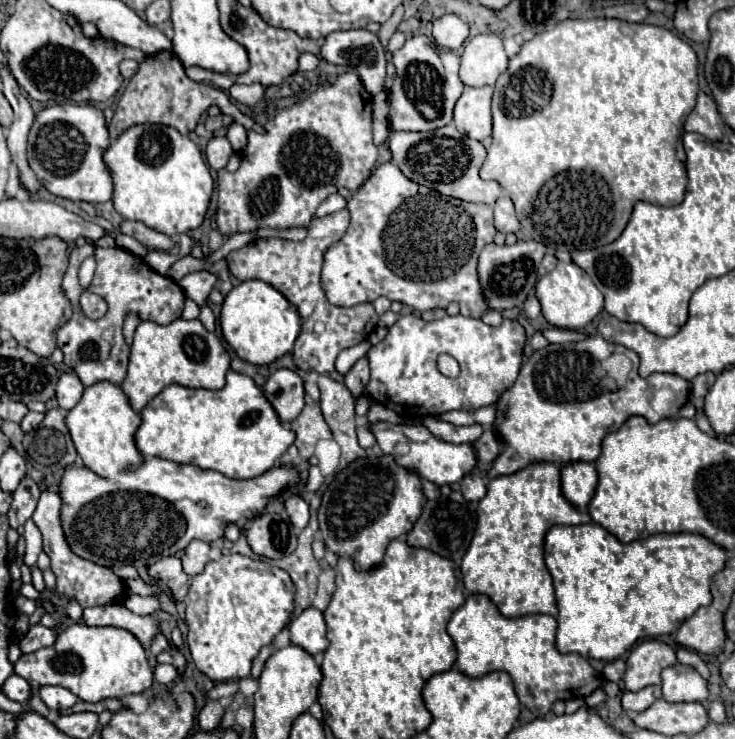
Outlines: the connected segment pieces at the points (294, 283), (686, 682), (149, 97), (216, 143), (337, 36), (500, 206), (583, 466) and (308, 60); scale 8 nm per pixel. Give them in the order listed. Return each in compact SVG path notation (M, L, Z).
M343 208L323 218L313 218L309 224L307 238L301 242L281 240L281 238L259 238L241 250L233 250L227 256L229 272L237 280L263 280L279 290L301 314L301 332L295 340L293 360L301 370L315 370L319 374L335 370L335 358L341 350L357 346L365 340L377 326L377 312L373 304L357 304L351 308L335 306L327 300L325 290L321 286L321 268L325 252L341 240L349 226L349 210Z
M673 664L663 670L663 698L667 702L705 702L709 696L707 680L685 664Z
M165 50L159 54L147 56L147 58L149 60L143 60L139 64L137 74L129 80L123 96L119 98L115 116L109 124L111 140L115 140L117 136L121 136L121 132L125 132L127 128L137 126L137 124L165 124L165 126L177 128L181 134L189 134L195 130L201 114L209 106L219 106L223 114L231 116L245 130L265 132L265 128L259 122L241 114L239 108L229 100L229 96L225 92L221 92L219 88L215 88L211 84L201 84L201 82L193 82L191 78L187 78L183 64L177 60L177 56L173 52Z
M215 136L209 144L207 144L207 150L205 150L205 156L207 156L207 162L213 170L223 170L229 162L229 156L233 154L231 150L231 144L225 136Z
M359 28L359 30L345 30L345 32L331 32L325 40L325 44L321 46L321 58L331 62L331 64L339 64L339 66L349 66L353 68L365 90L369 94L377 94L383 90L385 84L385 56L383 56L383 46L377 38L377 34Z
M501 196L495 202L495 228L499 232L517 232L519 220L515 216L515 208L509 196Z
M569 462L561 468L561 490L565 498L585 510L597 486L597 470L593 462Z
M301 54L301 58L299 58L299 70L301 72L315 70L317 66L319 66L319 56L315 56L315 54Z

